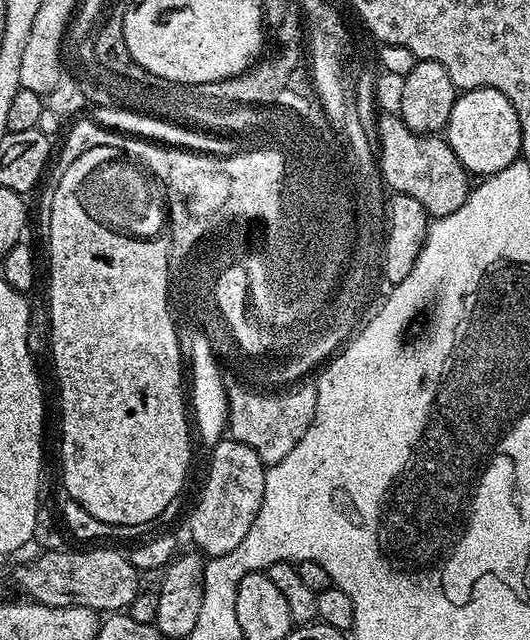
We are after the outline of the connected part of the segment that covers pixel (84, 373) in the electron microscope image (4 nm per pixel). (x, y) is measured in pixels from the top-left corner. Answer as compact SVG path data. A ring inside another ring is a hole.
M76 171L65 172L65 177L56 185L57 197L50 201L50 349L54 352L54 373L58 376L58 393L62 396L62 485L65 496L71 497L88 515L96 515L104 523L113 525L136 525L145 527L149 521L154 521L174 500L178 497L178 492L182 489L182 484L186 481L186 472L190 469L190 437L192 441L192 425L188 420L188 397L182 394L182 360L183 351L179 345L178 335L175 328L174 316L171 313L170 302L170 271L169 271L169 244L165 240L139 239L135 236L127 235L125 232L116 228L111 228L103 223L93 212L90 211L86 202L83 200L83 178L78 177Z

